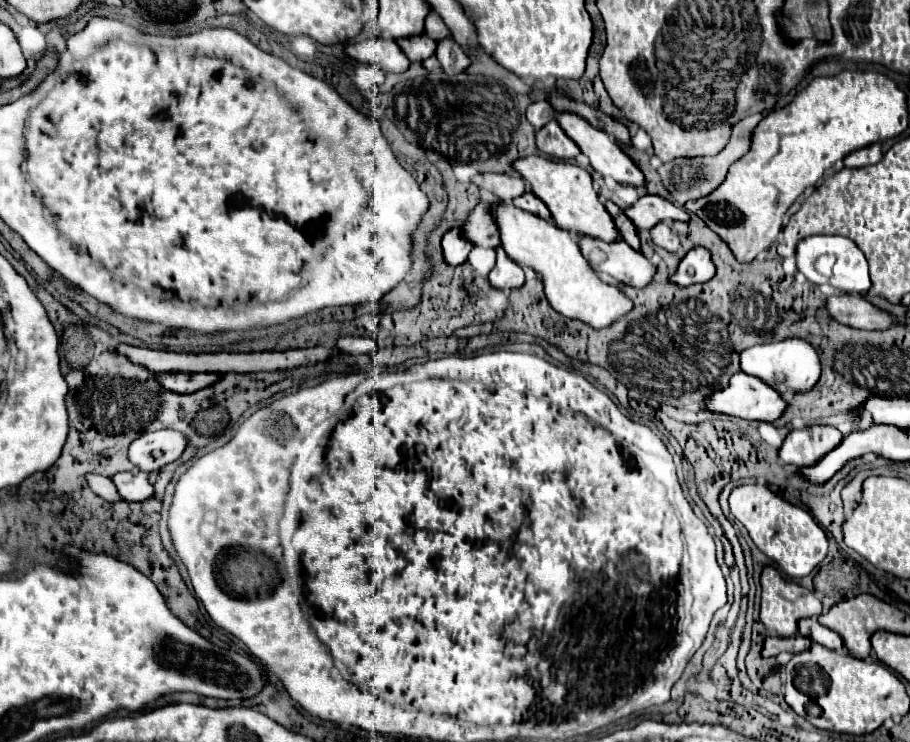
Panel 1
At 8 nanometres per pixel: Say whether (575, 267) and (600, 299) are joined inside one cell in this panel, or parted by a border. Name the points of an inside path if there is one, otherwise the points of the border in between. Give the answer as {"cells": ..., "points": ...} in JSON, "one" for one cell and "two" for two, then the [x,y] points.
{"cells":"one","points":[[585,285]]}

